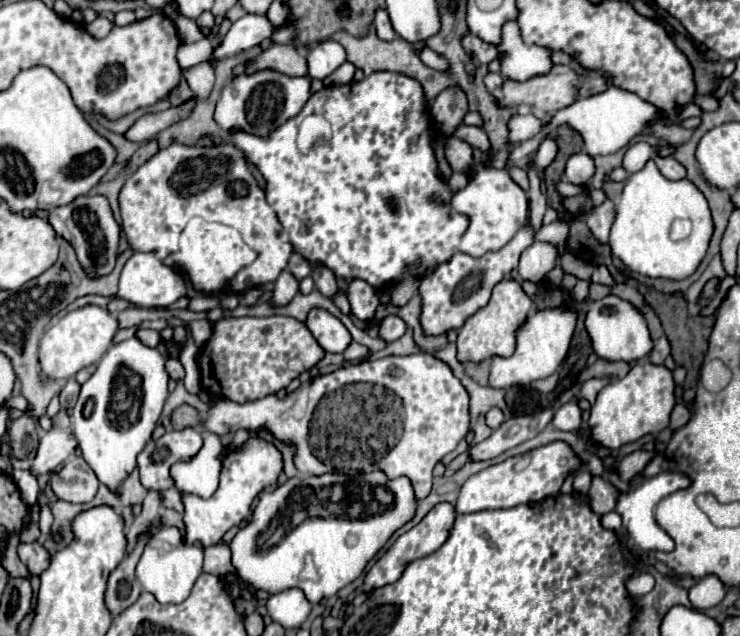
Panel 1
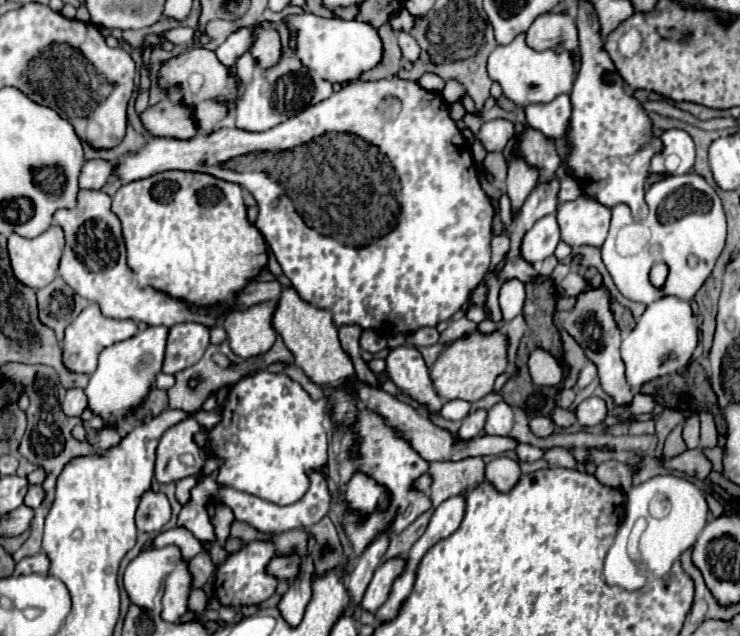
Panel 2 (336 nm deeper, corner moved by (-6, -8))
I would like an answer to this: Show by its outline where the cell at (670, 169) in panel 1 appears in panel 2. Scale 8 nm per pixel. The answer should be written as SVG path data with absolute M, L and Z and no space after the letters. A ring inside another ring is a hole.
M668 130L660 136L662 150L650 160L650 168L656 176L686 174L694 166L694 142L684 130Z

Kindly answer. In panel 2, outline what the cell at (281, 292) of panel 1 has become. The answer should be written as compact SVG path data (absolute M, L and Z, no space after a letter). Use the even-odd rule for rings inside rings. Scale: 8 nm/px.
M270 300L250 306L248 310L234 310L226 316L222 326L228 332L228 342L234 354L250 358L270 350L276 340L276 330L272 326L276 306L278 300Z

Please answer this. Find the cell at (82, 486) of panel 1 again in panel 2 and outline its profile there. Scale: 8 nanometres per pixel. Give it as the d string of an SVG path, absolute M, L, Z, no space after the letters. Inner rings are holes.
M30 486L28 494L26 494L24 504L26 504L26 506L30 506L32 510L36 510L36 508L42 504L42 498L44 498L44 496L46 496L46 492L42 490L42 486Z

